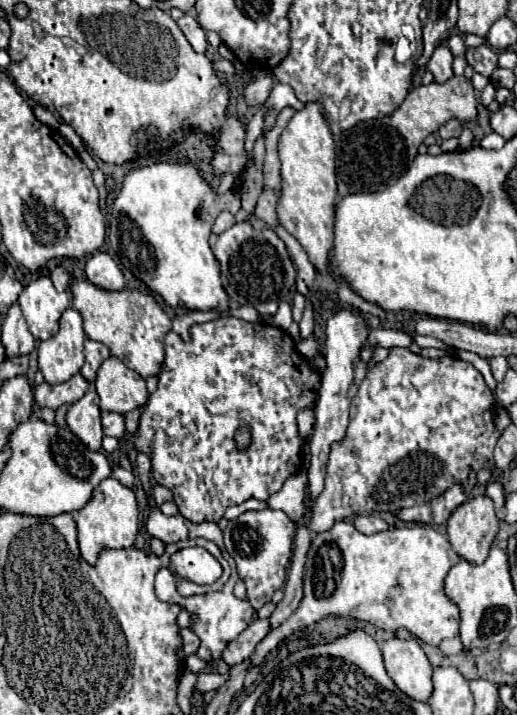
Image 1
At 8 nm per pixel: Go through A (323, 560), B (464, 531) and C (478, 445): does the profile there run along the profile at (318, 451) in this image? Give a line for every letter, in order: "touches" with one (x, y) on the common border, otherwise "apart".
A: apart
B: apart
C: touches (339, 441)

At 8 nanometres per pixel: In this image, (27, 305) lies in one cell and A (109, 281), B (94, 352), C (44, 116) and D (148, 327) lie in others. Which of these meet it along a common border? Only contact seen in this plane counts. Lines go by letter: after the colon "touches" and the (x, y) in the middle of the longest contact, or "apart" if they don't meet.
A: apart
B: apart
C: apart
D: touches (70, 297)

